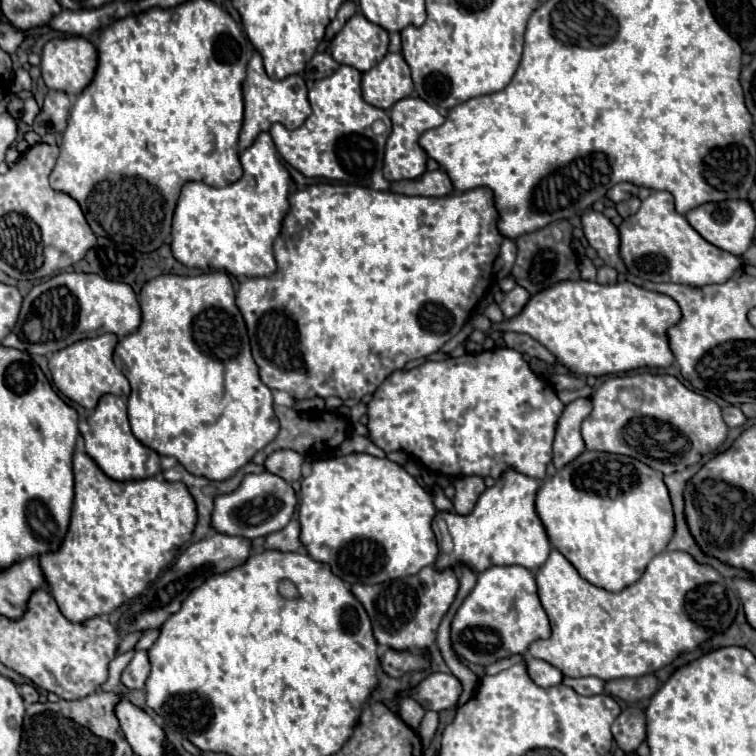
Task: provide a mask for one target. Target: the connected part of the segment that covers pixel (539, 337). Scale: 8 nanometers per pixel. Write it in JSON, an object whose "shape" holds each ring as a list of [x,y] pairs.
{"shape":[[[567,280],[533,294],[517,316],[501,322],[499,326],[505,330],[527,334],[533,340],[541,342],[557,358],[559,364],[563,364],[577,376],[605,376],[629,372],[635,368],[669,366],[673,362],[673,354],[669,350],[665,330],[679,322],[679,318],[681,310],[673,298],[659,292],[649,292],[631,282],[603,286],[589,280]]]}

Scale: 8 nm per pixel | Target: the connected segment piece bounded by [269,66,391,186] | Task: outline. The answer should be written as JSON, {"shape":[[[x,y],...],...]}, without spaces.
{"shape":[[[341,66],[331,76],[313,84],[309,90],[309,102],[313,112],[303,126],[295,130],[287,130],[281,124],[271,126],[269,134],[277,152],[307,178],[327,178],[355,186],[371,186],[373,176],[381,172],[387,140],[387,136],[375,136],[371,132],[371,124],[375,120],[383,120],[389,134],[391,120],[385,110],[375,108],[361,98],[361,72],[353,66]]]}

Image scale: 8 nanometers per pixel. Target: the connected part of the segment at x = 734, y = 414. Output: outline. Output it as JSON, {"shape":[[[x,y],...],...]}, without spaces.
{"shape":[[[727,406],[723,408],[723,420],[729,428],[735,428],[735,426],[741,426],[747,418],[743,416],[743,412],[737,406]]]}

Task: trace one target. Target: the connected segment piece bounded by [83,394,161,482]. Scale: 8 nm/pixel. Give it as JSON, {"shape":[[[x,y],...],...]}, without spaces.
{"shape":[[[105,394],[95,412],[89,416],[89,432],[83,434],[85,440],[85,452],[99,464],[99,468],[113,480],[139,480],[139,478],[151,478],[161,472],[159,466],[159,454],[155,450],[149,450],[143,446],[131,432],[129,420],[127,420],[127,404],[123,398]]]}

